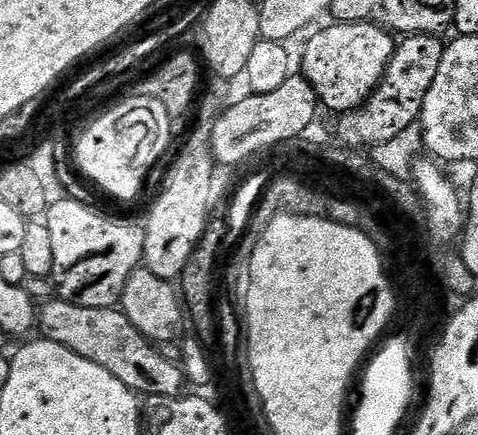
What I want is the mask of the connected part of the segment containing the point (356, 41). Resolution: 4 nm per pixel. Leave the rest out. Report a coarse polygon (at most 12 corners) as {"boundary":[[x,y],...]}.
{"boundary":[[369,21],[309,34],[301,76],[334,115],[374,93],[396,41]]}

